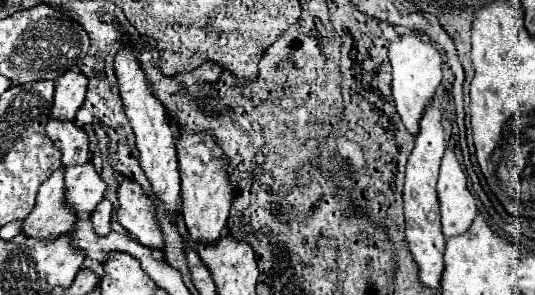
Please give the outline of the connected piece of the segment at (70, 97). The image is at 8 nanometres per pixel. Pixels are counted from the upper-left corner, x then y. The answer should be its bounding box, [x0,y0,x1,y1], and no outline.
[51,71,89,119]

